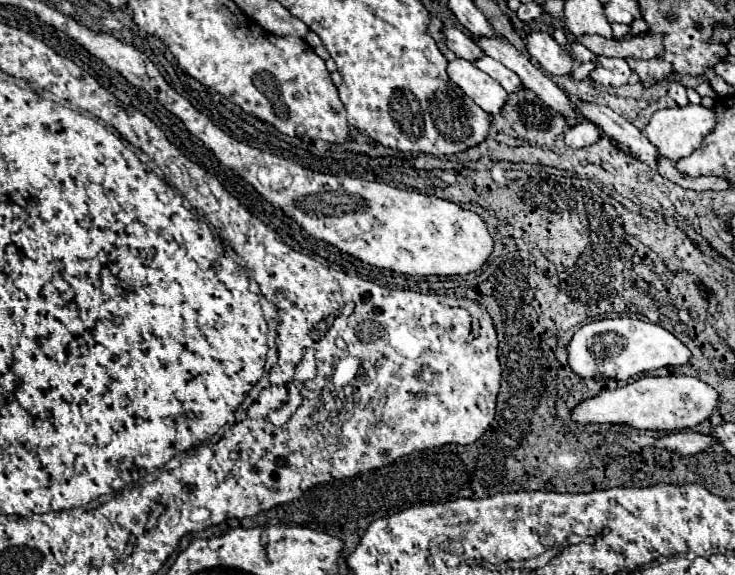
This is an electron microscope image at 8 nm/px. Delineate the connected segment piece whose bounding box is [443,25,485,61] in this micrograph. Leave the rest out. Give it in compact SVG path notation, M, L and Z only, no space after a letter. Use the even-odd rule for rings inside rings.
M445 25L445 43L447 47L461 59L467 59L467 61L475 61L475 59L481 59L485 53L477 47L477 43L465 33L461 31L459 27L455 25Z

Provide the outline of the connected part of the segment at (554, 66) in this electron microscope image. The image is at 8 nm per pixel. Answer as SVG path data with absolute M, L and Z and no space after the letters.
M531 33L527 37L527 51L539 65L551 75L571 75L573 73L573 59L557 45L557 41L549 33Z

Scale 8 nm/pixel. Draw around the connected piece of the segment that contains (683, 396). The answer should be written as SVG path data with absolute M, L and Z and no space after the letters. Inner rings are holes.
M669 375L669 377L639 377L625 387L613 391L605 389L591 399L581 401L571 409L571 419L577 425L587 423L611 423L611 425L629 425L633 429L651 429L651 431L677 431L695 427L697 423L709 419L719 405L719 395L713 387L703 383L697 377L687 375Z

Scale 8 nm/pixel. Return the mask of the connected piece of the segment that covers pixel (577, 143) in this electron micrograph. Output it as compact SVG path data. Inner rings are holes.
M581 123L581 125L577 125L577 127L571 127L571 129L567 131L567 135L565 135L563 141L567 143L567 147L581 149L581 147L587 147L587 145L597 143L599 137L601 137L601 133L599 133L599 129L597 129L595 125L591 125L591 123Z

